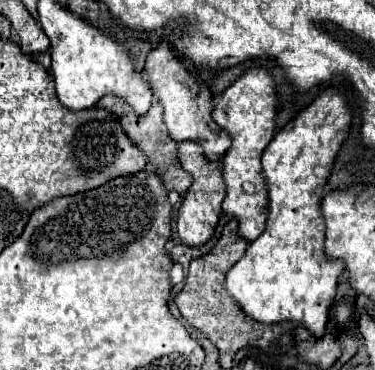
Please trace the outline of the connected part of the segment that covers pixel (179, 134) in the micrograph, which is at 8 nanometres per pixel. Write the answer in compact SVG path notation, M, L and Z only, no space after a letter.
M162 41L156 49L152 49L148 53L144 71L148 75L146 79L148 79L150 89L154 93L154 103L162 105L162 109L164 109L164 125L168 129L170 139L176 141L176 143L196 141L204 149L204 157L208 161L220 161L220 157L230 147L230 137L226 137L226 133L222 133L218 129L218 125L214 125L214 121L210 117L212 105L210 105L210 91L208 91L208 87L198 85L190 77L188 69L172 53L172 49L170 49L170 45L166 41Z

